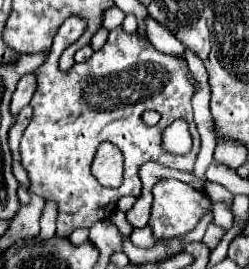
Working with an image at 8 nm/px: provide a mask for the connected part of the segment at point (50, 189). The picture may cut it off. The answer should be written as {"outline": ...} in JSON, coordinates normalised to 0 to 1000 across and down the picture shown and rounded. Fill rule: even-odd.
{"outline":[[[277,59],[229,112],[189,223],[141,268],[149,342],[124,372],[141,424],[76,535],[84,617],[116,654],[116,706],[173,743],[229,758],[229,877],[261,885],[309,848],[365,848],[390,818],[438,810],[486,729],[558,729],[566,610],[631,602],[767,639],[799,572],[799,491],[767,409],[775,320],[751,290],[743,238],[719,216],[631,193],[606,156],[550,119],[510,126],[494,104],[470,104],[438,119],[422,171],[373,193],[357,223],[245,268],[245,193],[333,126],[341,97],[349,82],[325,59]],[[582,409],[631,409],[655,439],[655,468],[590,468],[566,446]],[[711,439],[735,439],[759,461],[775,513],[751,580],[703,580],[647,550],[655,483]],[[422,520],[454,528],[494,565],[494,684],[462,706],[406,691],[365,647],[390,543]]]}

